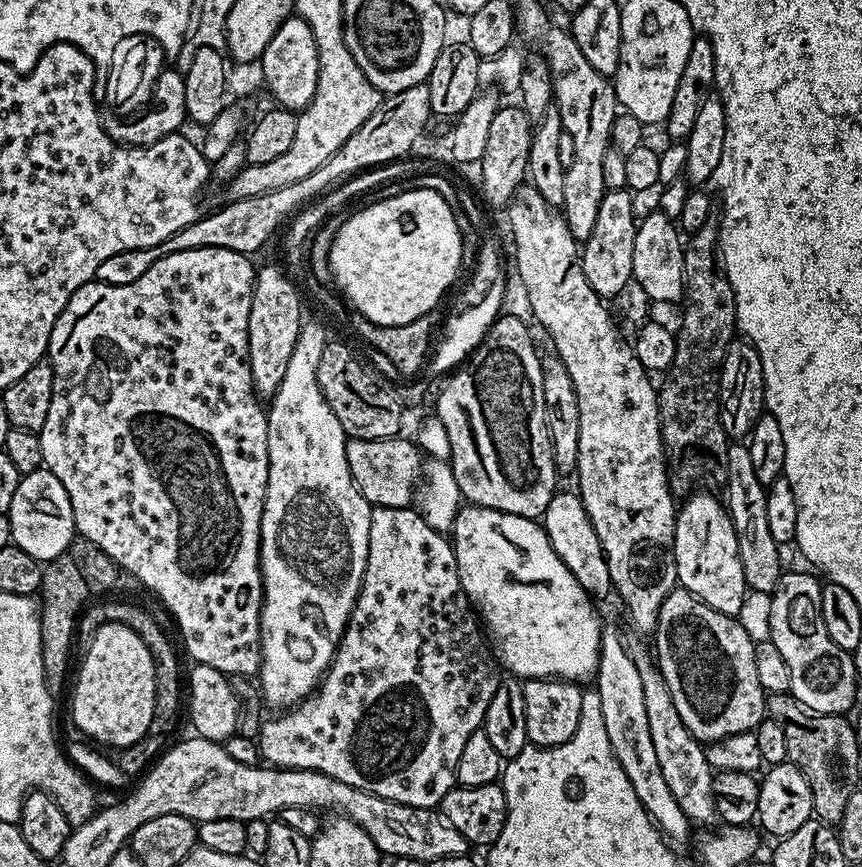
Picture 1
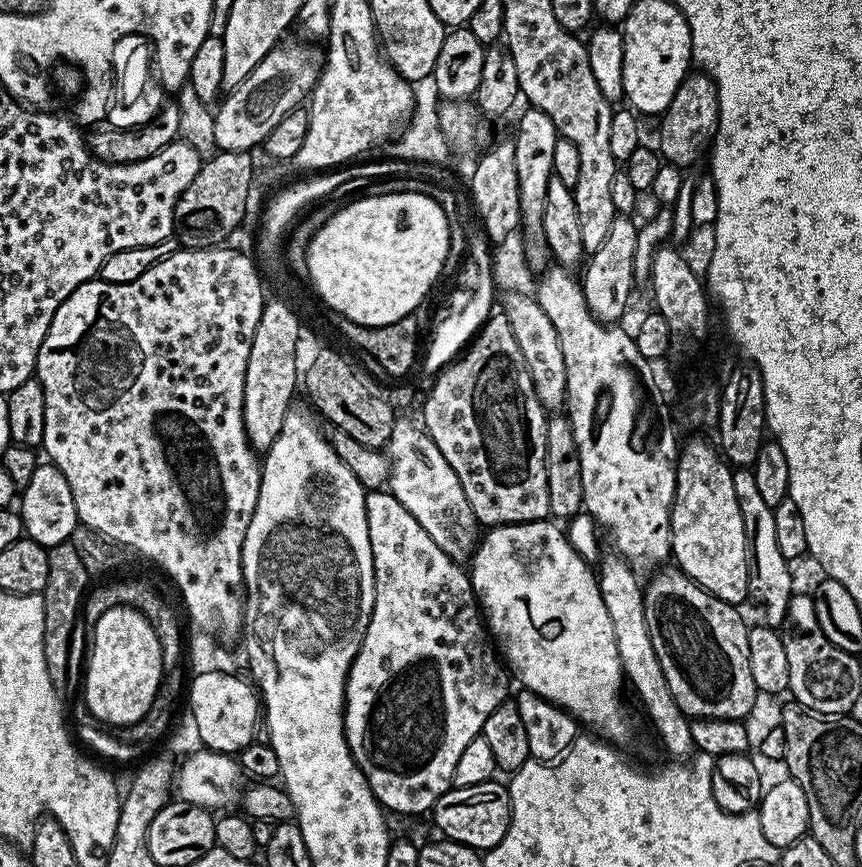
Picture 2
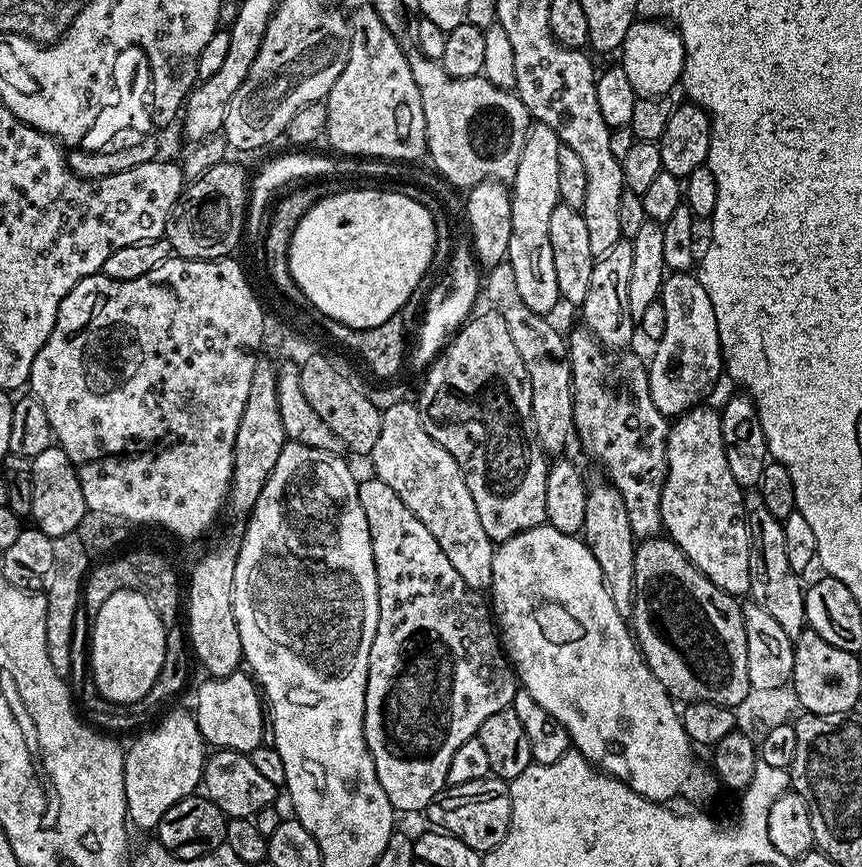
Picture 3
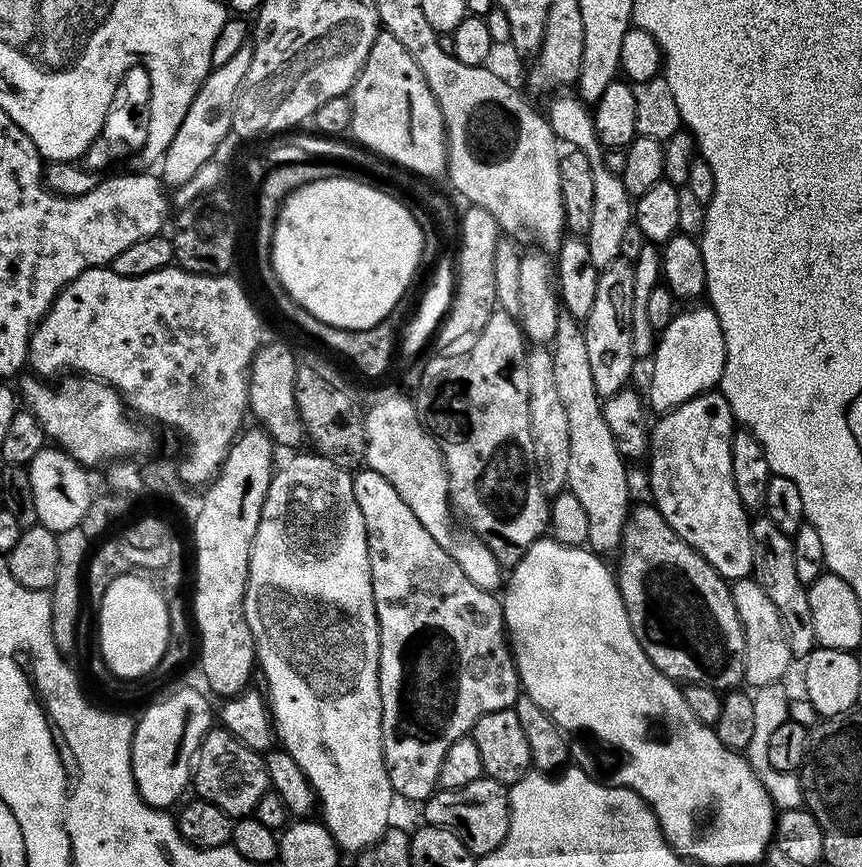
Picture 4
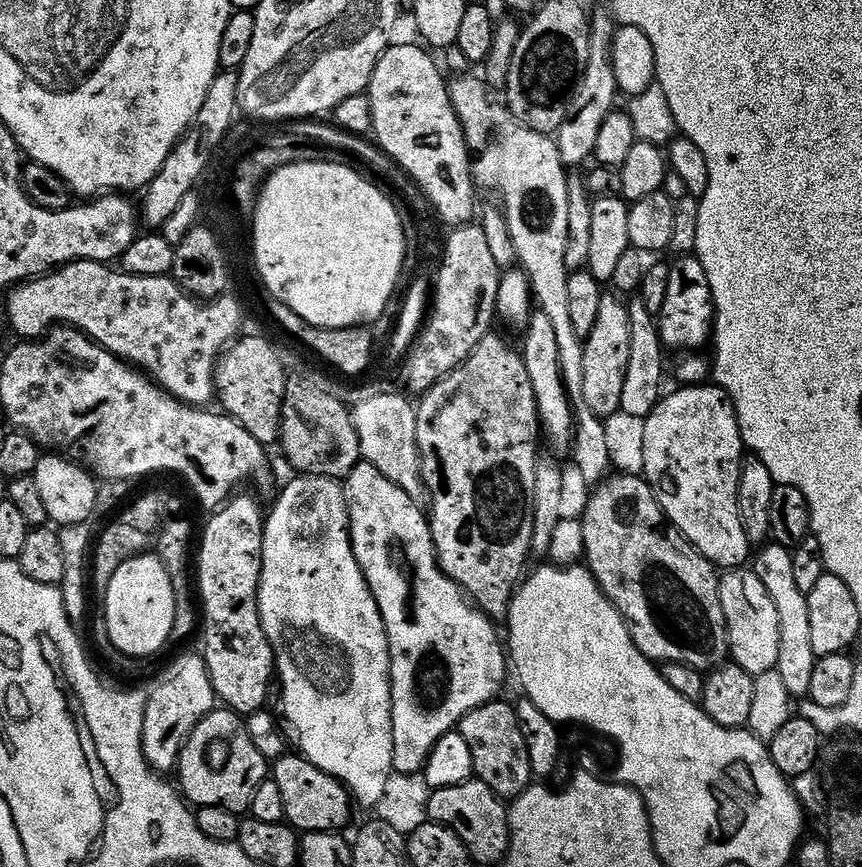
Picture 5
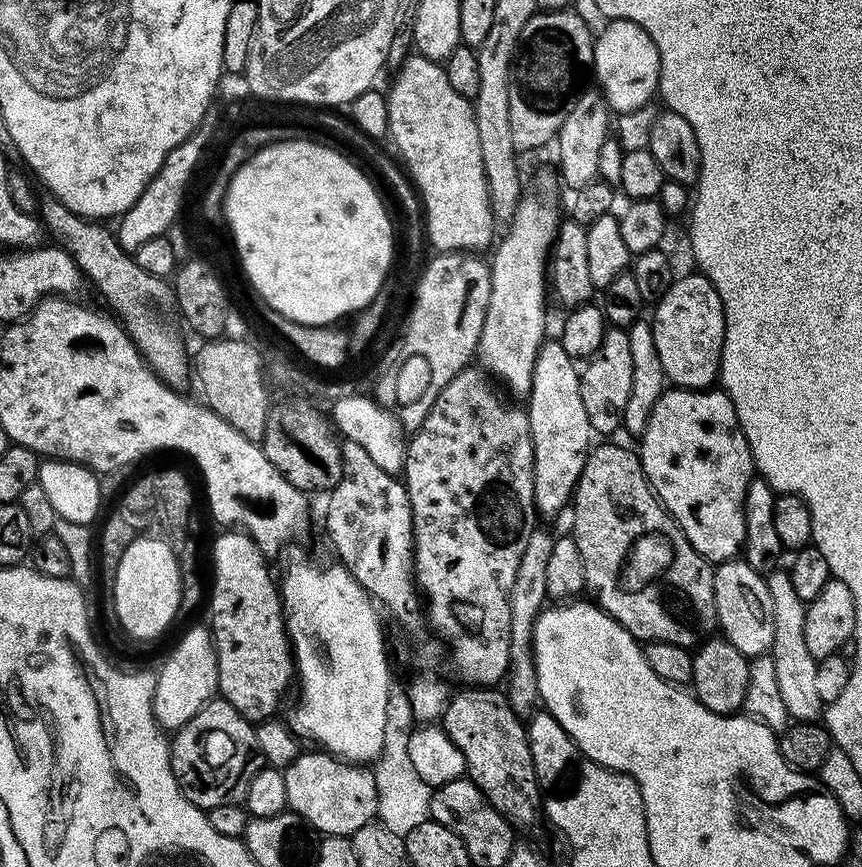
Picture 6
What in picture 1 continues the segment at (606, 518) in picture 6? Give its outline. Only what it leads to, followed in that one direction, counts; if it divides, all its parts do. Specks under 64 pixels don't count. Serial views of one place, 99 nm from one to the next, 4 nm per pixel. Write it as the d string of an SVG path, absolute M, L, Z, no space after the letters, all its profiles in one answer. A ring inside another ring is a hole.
M677 586L673 588L670 594L666 594L666 598L658 610L658 622L656 623L654 639L656 639L656 644L654 643L654 659L660 669L662 678L666 678L666 686L670 686L670 698L674 698L674 707L678 709L678 715L682 718L682 722L686 722L686 730L690 730L690 734L694 734L696 740L711 742L726 738L730 734L751 732L760 725L761 720L765 719L766 693L762 682L758 682L758 669L754 667L756 644L753 643L746 630L743 629L737 617L727 616L710 606L706 606L706 602L702 602L694 594L690 594L684 588Z

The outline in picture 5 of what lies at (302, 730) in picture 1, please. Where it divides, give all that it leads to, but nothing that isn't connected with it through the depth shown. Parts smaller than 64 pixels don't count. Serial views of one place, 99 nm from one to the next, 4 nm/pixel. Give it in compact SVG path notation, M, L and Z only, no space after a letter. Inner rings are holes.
M361 462L355 464L352 467L347 476L343 477L342 487L344 490L344 504L348 507L348 537L350 538L350 542L352 543L352 549L354 550L354 558L358 562L358 566L362 570L362 574L366 578L366 582L368 583L368 589L370 590L370 594L374 598L374 602L378 606L378 610L380 611L380 617L382 618L382 622L384 623L384 629L386 630L386 638L388 639L388 677L390 678L390 702L392 703L392 709L390 710L390 718L392 719L392 772L400 773L402 775L410 775L412 773L419 773L421 769L424 767L424 763L426 762L426 758L430 754L430 750L434 746L434 742L438 742L438 738L442 738L442 734L446 734L447 732L453 731L459 725L460 719L465 716L470 710L474 710L474 706L482 706L485 704L487 700L497 699L501 695L500 687L504 684L504 664L506 668L506 648L502 643L502 636L496 633L496 628L494 625L493 617L487 616L485 612L482 611L481 608L476 607L475 603L470 602L469 597L466 595L464 589L459 588L453 580L451 580L447 574L442 571L440 568L440 563L436 561L436 551L434 550L434 546L432 545L432 535L430 534L430 530L428 529L428 517L422 511L422 508L419 508L416 505L417 501L410 494L406 492L406 490L395 485L394 482L390 480L390 478L386 478L375 468L374 465L368 464L365 462Z

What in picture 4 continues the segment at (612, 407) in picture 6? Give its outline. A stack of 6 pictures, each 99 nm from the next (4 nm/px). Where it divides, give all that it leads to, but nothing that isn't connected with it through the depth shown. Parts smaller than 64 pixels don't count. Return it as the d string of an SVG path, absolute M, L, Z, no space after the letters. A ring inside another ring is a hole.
M618 259L610 266L600 269L598 291L594 294L594 306L590 306L590 314L582 322L586 354L590 362L590 375L594 377L594 390L598 390L601 398L618 394L629 387L628 379L632 376L632 363L637 363L637 356L631 346L631 304L634 298L634 268L629 261Z

